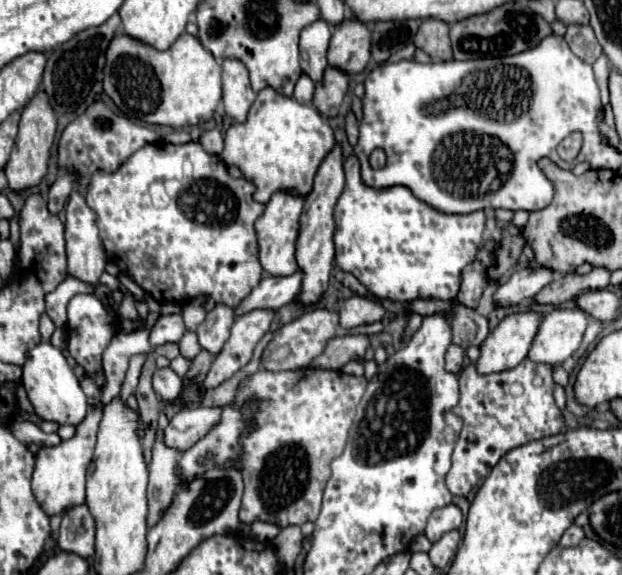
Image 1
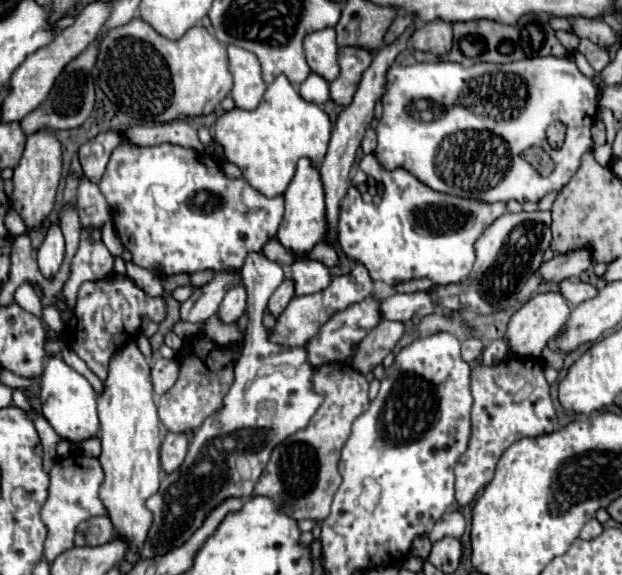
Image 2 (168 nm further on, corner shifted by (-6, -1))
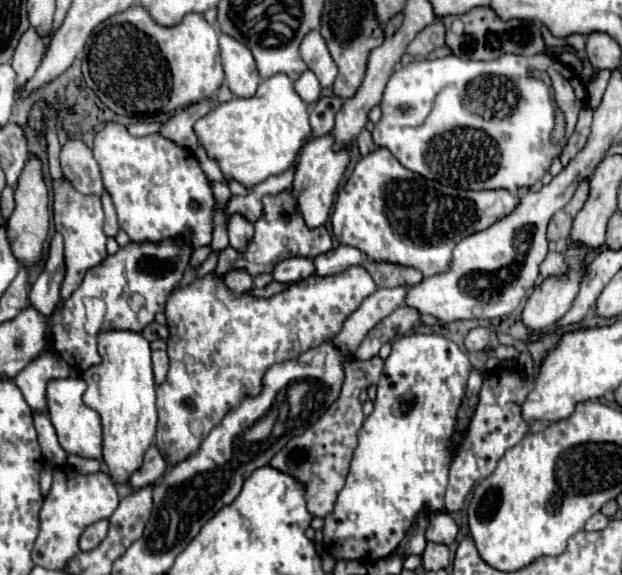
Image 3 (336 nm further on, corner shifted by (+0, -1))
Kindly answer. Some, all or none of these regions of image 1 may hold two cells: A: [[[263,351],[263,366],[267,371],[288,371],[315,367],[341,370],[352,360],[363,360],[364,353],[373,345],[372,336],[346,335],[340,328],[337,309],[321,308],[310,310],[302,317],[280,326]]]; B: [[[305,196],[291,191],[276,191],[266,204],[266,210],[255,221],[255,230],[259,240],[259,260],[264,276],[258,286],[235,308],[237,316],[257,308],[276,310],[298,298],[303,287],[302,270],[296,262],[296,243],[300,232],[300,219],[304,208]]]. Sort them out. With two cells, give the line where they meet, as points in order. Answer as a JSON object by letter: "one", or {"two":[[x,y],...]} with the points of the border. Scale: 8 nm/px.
{"A":{"two":[[342,332],[326,344],[325,349],[311,365]]},"B":{"two":[[298,270],[296,269],[286,275],[264,273]]}}

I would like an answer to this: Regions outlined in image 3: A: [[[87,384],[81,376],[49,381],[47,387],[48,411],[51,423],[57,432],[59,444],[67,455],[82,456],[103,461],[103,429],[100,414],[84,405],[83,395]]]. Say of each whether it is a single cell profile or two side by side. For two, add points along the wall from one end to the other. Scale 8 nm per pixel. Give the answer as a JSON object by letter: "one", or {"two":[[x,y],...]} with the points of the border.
{"A":"one"}

